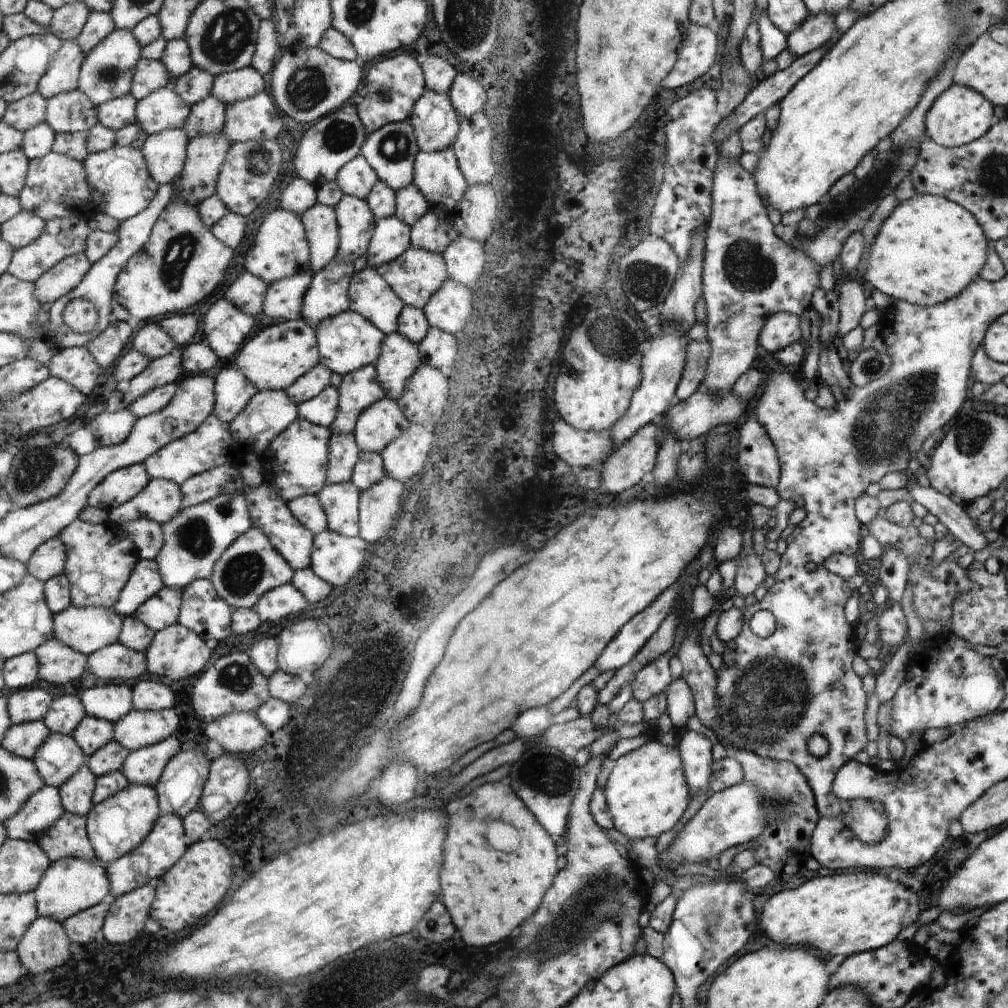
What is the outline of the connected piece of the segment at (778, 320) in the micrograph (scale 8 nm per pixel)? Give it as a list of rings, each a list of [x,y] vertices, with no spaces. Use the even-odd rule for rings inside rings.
[[[779,312],[767,319],[759,336],[759,348],[774,356],[783,348],[790,347],[792,342],[798,342],[800,326],[798,318],[790,313]]]

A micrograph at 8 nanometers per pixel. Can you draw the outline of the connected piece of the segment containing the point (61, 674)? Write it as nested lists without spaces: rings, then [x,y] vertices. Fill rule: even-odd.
[[[56,638],[38,648],[41,678],[54,684],[68,684],[82,678],[89,668],[89,656]]]

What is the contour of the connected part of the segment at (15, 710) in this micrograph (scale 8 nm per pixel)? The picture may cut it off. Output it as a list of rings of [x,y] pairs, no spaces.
[[[25,688],[9,697],[11,717],[15,725],[46,720],[55,702],[50,692],[40,688]]]

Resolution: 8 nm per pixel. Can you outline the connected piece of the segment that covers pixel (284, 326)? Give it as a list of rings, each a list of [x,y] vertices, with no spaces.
[[[298,316],[294,320],[272,324],[244,343],[232,366],[236,367],[257,391],[285,391],[311,368],[318,366],[320,359],[318,337],[314,329]]]

